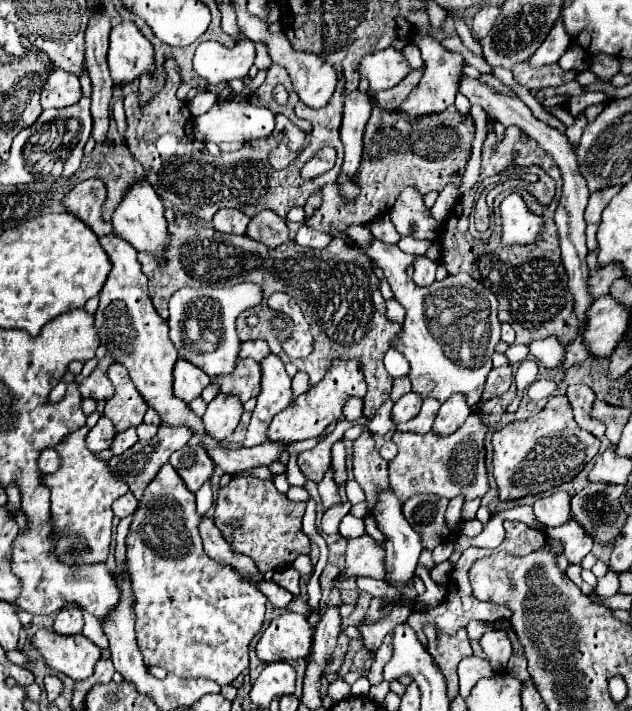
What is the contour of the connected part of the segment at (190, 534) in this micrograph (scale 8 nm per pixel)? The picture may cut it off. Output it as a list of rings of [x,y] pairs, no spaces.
[[[166,463],[156,479],[146,487],[138,515],[126,537],[126,559],[130,565],[132,589],[136,595],[136,633],[146,665],[164,667],[170,675],[182,679],[206,677],[220,686],[232,681],[248,669],[248,645],[262,629],[266,613],[266,595],[246,583],[232,567],[212,561],[202,547],[198,533],[200,517],[196,513],[196,497],[184,487],[180,475]]]

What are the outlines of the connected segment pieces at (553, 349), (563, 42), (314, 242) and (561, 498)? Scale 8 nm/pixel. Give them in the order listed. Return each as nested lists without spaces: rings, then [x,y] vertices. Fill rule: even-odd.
[[[546,337],[536,343],[530,343],[530,354],[538,361],[542,361],[546,368],[554,369],[564,359],[564,345],[560,343],[558,337]]]
[[[556,19],[556,23],[552,25],[550,33],[544,39],[544,43],[536,49],[536,55],[530,57],[530,63],[534,67],[544,65],[544,63],[556,63],[568,45],[570,45],[570,37],[564,29],[564,23],[562,23],[562,19]]]
[[[302,225],[294,241],[296,241],[296,243],[300,243],[300,245],[304,245],[304,247],[314,247],[314,249],[326,249],[326,247],[330,245],[330,241],[332,241],[332,239],[334,239],[334,237],[332,237],[332,235],[328,235],[328,233],[312,231],[310,227]]]
[[[556,491],[552,495],[536,499],[532,509],[542,525],[546,527],[562,525],[570,519],[570,495],[566,491]]]

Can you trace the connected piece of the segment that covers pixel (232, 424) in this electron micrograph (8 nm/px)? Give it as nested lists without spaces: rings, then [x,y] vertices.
[[[216,395],[204,413],[204,427],[214,439],[224,441],[236,429],[240,415],[242,405],[238,399],[232,399],[232,395]]]

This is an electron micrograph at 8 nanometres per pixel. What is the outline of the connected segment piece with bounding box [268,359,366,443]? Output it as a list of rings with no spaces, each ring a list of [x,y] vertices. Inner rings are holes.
[[[334,359],[330,363],[330,369],[326,371],[324,379],[316,385],[312,385],[306,393],[298,395],[298,405],[290,405],[280,415],[276,415],[270,423],[268,437],[272,441],[302,441],[310,437],[322,435],[322,431],[332,423],[338,421],[342,415],[342,407],[350,397],[360,397],[364,399],[366,395],[366,381],[364,381],[364,371],[360,369],[360,363],[354,359]]]

